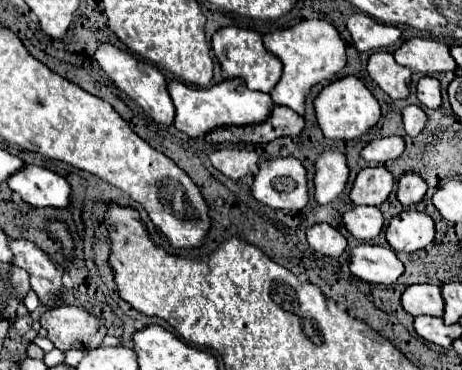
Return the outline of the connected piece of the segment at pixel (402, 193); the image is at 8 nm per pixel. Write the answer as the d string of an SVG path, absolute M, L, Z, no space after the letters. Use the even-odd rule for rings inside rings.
M404 172L398 182L398 200L404 206L416 206L424 198L426 190L426 182L416 172Z

